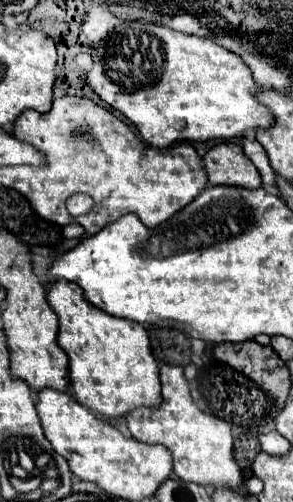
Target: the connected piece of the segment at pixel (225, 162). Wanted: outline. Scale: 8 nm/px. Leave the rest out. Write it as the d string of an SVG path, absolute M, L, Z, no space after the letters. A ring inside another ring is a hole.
M233 142L215 144L201 160L211 184L243 184L247 188L261 186L257 168L243 154L241 146Z

